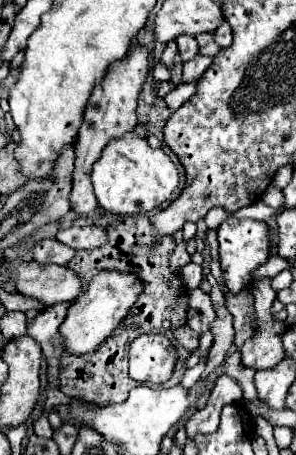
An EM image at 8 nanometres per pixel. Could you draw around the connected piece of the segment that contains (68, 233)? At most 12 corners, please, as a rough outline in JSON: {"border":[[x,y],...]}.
{"border":[[68,227],[56,239],[72,249],[96,249],[106,229]]}

